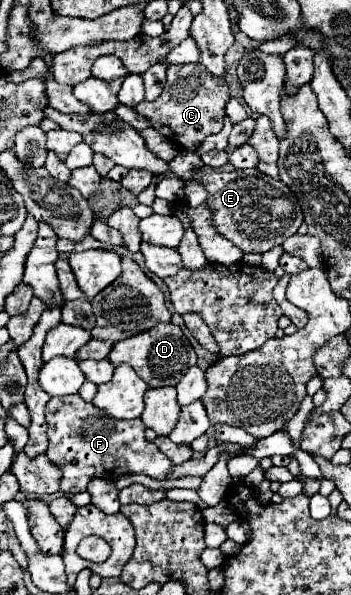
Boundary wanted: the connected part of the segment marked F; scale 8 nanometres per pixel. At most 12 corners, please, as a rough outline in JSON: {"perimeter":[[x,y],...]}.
{"perimeter":[[80,395],[46,405],[60,491],[172,463],[142,419],[120,421]]}

